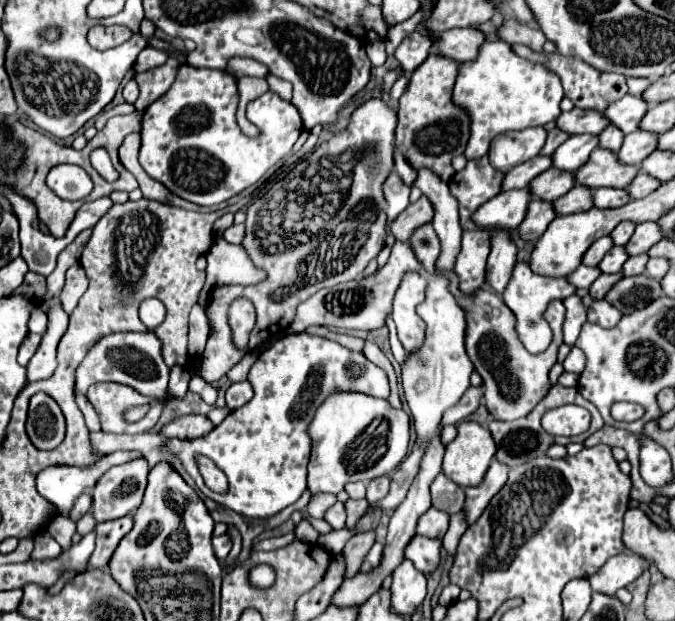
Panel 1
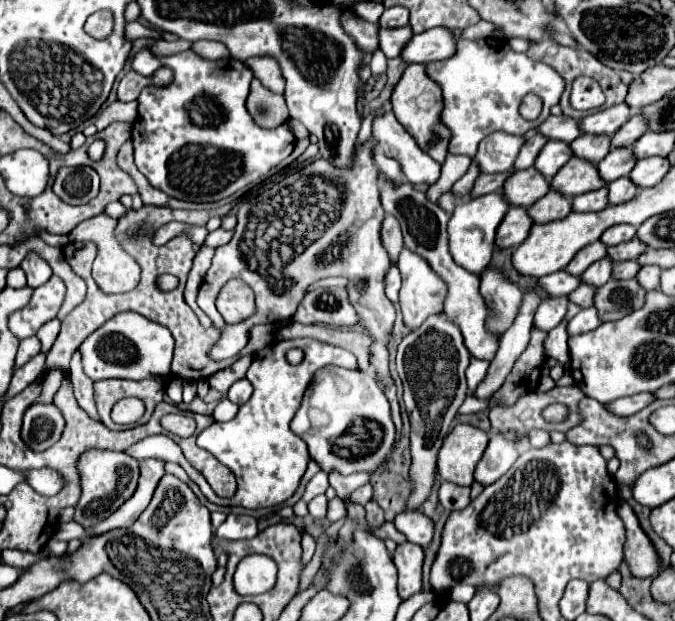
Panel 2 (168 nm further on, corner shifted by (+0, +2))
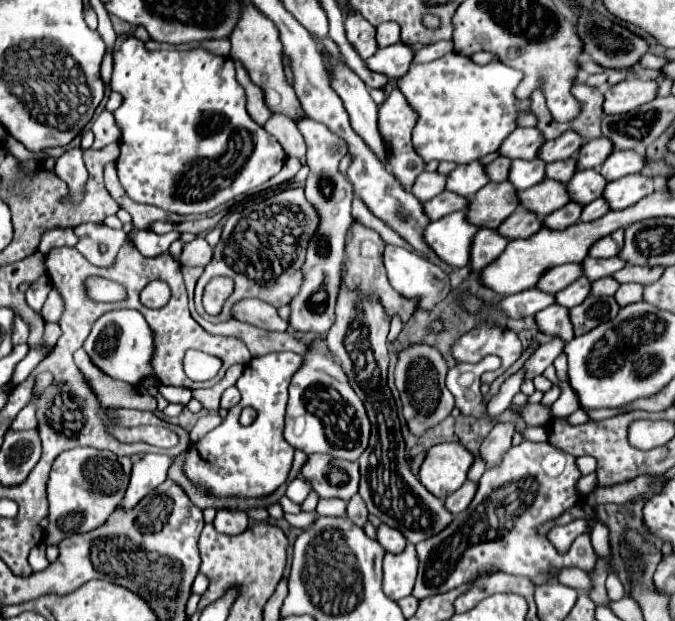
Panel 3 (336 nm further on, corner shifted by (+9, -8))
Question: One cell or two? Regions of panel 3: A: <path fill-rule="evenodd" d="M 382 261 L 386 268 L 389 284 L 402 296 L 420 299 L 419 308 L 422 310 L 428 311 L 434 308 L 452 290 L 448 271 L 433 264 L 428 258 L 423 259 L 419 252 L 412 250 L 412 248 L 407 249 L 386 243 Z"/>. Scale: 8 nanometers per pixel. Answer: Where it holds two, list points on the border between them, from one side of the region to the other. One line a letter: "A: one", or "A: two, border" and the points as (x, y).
A: one

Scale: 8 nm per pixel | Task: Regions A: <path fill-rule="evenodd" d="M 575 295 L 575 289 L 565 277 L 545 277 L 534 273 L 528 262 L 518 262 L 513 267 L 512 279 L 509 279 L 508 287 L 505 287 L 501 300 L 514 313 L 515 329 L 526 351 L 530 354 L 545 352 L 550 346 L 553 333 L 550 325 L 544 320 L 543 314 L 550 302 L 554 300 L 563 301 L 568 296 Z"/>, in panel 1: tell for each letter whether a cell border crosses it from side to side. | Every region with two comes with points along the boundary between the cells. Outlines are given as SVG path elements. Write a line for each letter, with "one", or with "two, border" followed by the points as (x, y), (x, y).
A: one

